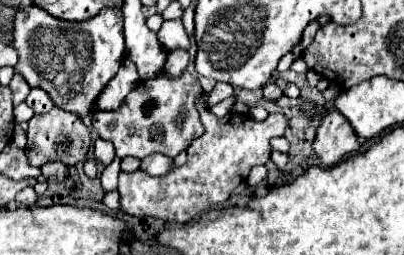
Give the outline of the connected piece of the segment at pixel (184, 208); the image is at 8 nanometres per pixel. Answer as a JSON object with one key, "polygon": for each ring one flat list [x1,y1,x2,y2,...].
{"polygon":[[201,93,195,99,195,105,201,113,205,133,189,145,189,159,183,167,177,167,163,177,151,177,141,169,133,173,119,173,117,191,123,213,135,217,157,217,175,223,189,223,195,215,207,211,217,203,227,201,233,189,247,179,251,167,265,165,271,153,269,141,273,137,283,137,287,129,285,113,273,113,261,123,237,113,215,117,207,105,207,93]]}

